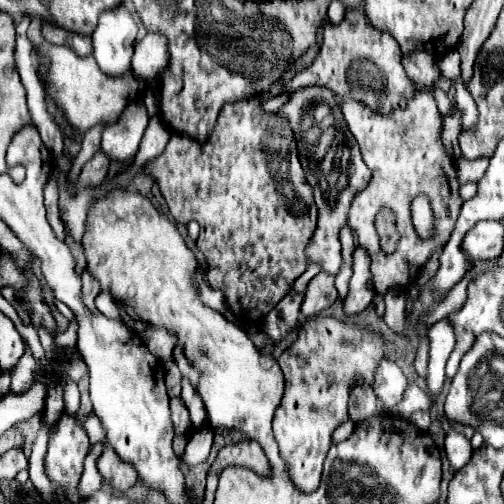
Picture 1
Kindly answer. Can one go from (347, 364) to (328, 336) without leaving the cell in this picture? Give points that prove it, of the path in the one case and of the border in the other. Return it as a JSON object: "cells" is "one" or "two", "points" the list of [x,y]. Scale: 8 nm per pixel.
{"cells":"one","points":[[337,349]]}

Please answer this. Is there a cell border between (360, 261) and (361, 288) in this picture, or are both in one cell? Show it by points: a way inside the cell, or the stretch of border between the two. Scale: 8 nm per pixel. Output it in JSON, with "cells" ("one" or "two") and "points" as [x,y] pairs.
{"cells":"one","points":[[360,275]]}

